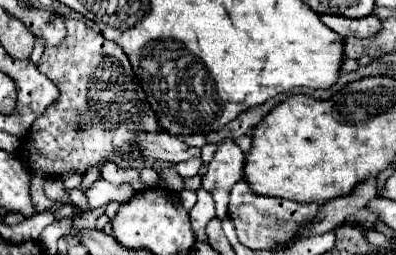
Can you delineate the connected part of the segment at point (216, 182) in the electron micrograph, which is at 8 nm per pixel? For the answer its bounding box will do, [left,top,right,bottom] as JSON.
[203,137,245,219]

